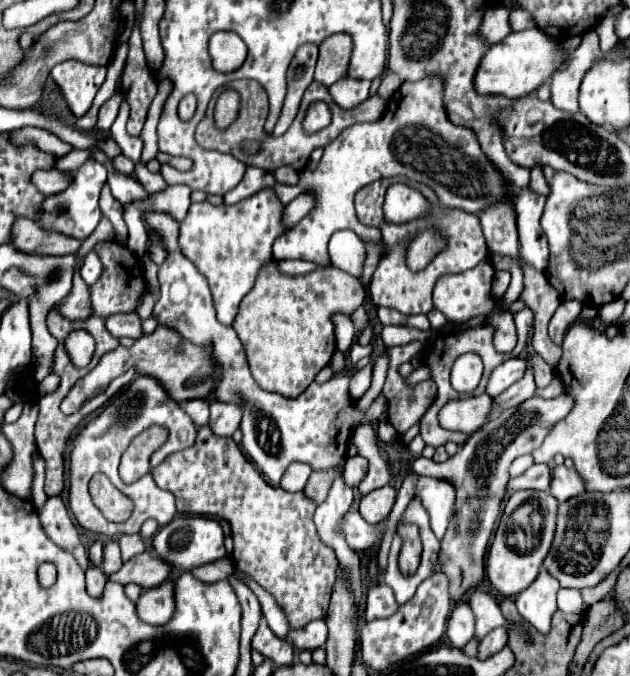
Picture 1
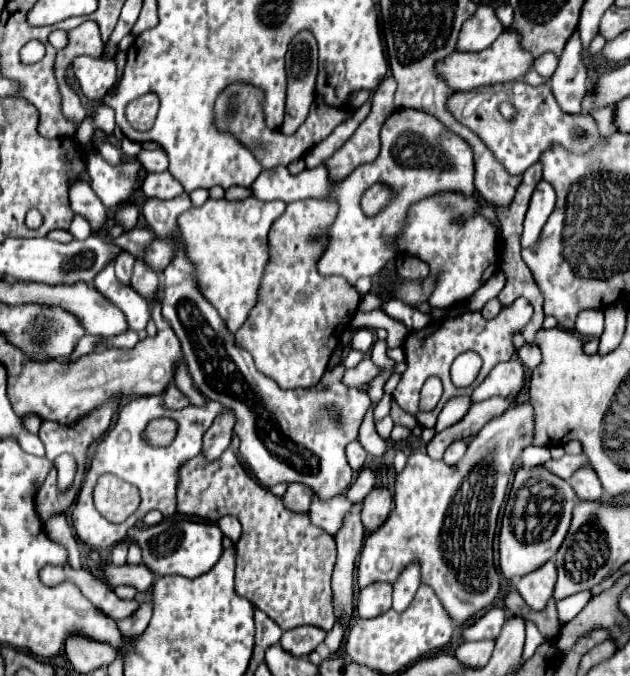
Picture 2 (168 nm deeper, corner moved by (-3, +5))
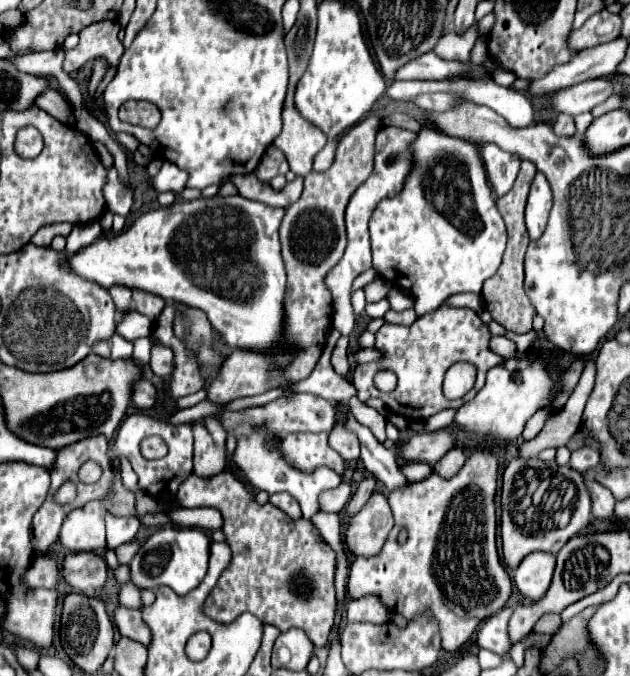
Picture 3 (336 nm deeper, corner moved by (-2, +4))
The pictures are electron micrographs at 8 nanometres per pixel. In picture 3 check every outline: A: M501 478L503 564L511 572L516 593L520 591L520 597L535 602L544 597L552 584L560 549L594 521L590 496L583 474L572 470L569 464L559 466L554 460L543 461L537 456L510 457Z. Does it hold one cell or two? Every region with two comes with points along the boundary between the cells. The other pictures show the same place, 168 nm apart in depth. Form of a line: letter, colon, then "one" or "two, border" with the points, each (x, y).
A: two, border (556, 556), (551, 552), (530, 552), (510, 571)

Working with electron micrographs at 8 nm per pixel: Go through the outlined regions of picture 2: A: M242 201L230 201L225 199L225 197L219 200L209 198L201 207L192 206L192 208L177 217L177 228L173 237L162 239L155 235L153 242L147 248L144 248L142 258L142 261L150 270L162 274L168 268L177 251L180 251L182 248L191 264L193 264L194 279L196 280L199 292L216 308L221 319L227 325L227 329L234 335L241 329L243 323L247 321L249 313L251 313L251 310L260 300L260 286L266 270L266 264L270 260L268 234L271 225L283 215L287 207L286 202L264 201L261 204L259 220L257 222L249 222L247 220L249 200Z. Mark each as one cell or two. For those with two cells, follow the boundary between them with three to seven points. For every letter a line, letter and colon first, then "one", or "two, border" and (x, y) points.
A: one

